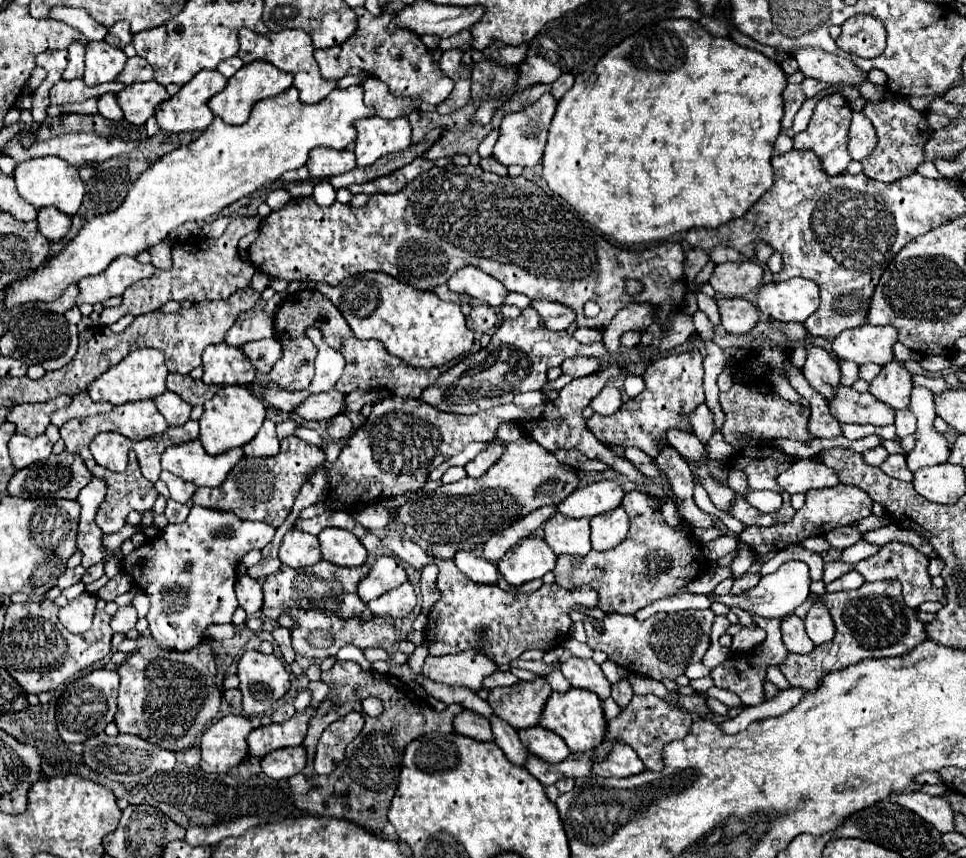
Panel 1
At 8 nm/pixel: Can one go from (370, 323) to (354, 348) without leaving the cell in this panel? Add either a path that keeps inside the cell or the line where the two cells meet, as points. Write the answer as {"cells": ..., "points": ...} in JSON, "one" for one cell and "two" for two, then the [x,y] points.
{"cells":"two","points":[[335,305],[359,339],[376,339],[381,341],[385,345],[385,349],[396,357]]}

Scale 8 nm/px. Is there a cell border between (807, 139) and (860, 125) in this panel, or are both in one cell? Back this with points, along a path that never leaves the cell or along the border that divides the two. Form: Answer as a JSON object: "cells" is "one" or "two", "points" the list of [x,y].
{"cells":"two","points":[[852,111],[852,119],[848,134],[849,153],[852,157],[852,160]]}

